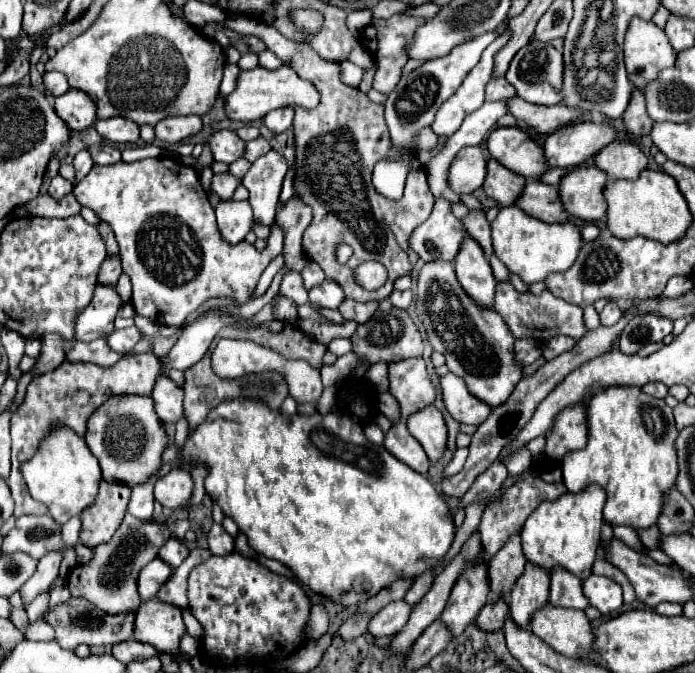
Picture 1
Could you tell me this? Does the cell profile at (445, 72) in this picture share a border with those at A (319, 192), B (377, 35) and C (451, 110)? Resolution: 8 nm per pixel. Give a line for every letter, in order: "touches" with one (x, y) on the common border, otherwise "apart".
A: touches (388, 131)
B: touches (395, 85)
C: touches (462, 80)

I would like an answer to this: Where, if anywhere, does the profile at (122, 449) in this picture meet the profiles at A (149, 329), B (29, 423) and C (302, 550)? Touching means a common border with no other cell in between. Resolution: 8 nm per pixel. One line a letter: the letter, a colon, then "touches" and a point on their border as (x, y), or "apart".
A: apart
B: touches (125, 393)
C: touches (162, 452)

